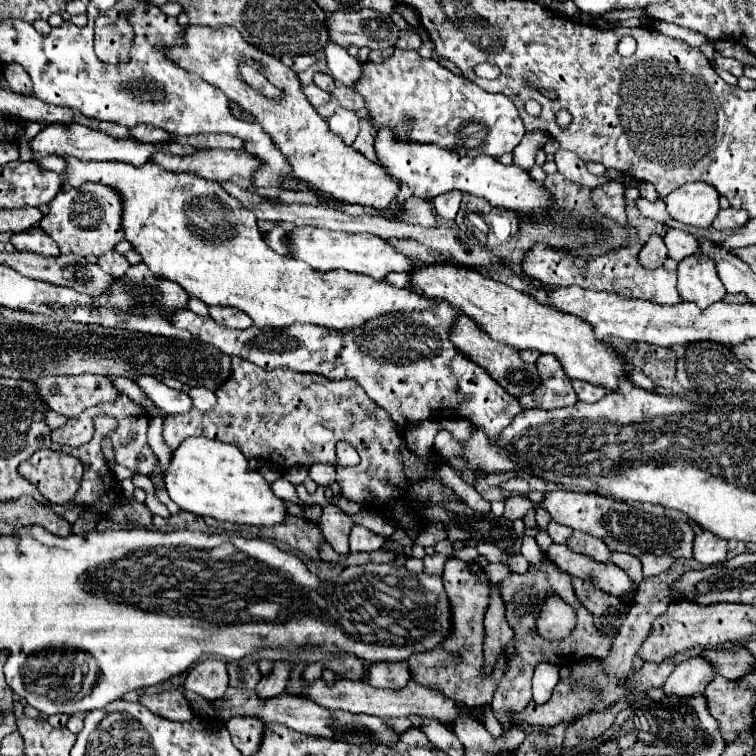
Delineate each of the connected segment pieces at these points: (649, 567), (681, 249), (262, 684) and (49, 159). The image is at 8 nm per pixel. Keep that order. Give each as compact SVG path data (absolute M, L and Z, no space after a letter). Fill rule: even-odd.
M643 555L641 557L641 563L643 563L643 575L645 577L655 577L655 575L661 575L663 571L667 571L671 565L673 565L673 557L671 555L661 555L661 557L655 557L655 555Z
M669 229L665 235L665 245L669 249L669 257L675 261L683 261L685 257L699 251L699 241L695 235L683 231L683 229Z
M275 663L273 671L269 677L261 679L255 687L259 699L271 699L275 695L281 695L285 691L285 685L289 681L289 671L291 671L291 665L287 663Z
M51 155L34 160L39 167L45 167L47 171L53 171L53 173L63 173L65 169L65 161L63 158L57 155Z

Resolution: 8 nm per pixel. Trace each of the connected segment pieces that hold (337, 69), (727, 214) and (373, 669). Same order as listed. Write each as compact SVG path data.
M329 43L325 47L325 55L327 55L329 73L339 83L343 83L347 87L353 87L357 83L357 79L361 77L361 63L355 57L351 57L347 51L337 47L335 43Z
M729 207L729 209L719 211L719 215L717 215L717 217L715 217L715 221L713 221L713 227L715 227L715 229L721 229L721 231L729 231L729 229L731 229L731 231L735 231L735 229L743 227L747 221L749 221L747 211Z
M375 663L369 667L367 683L379 689L401 689L409 681L409 669L405 663Z

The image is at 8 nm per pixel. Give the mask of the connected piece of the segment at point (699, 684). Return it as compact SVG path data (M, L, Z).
M693 657L675 667L675 671L667 679L663 691L667 695L679 695L679 697L703 693L707 683L711 683L711 679L715 675L717 675L717 671L715 671L715 667L711 667L711 663L707 663L707 659Z

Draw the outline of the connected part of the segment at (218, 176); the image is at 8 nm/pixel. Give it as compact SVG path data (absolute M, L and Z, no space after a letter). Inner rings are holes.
M203 149L195 155L173 157L159 153L153 163L167 171L191 171L203 175L211 181L231 181L241 187L253 187L253 175L261 167L261 159L247 151L223 151L223 149Z

